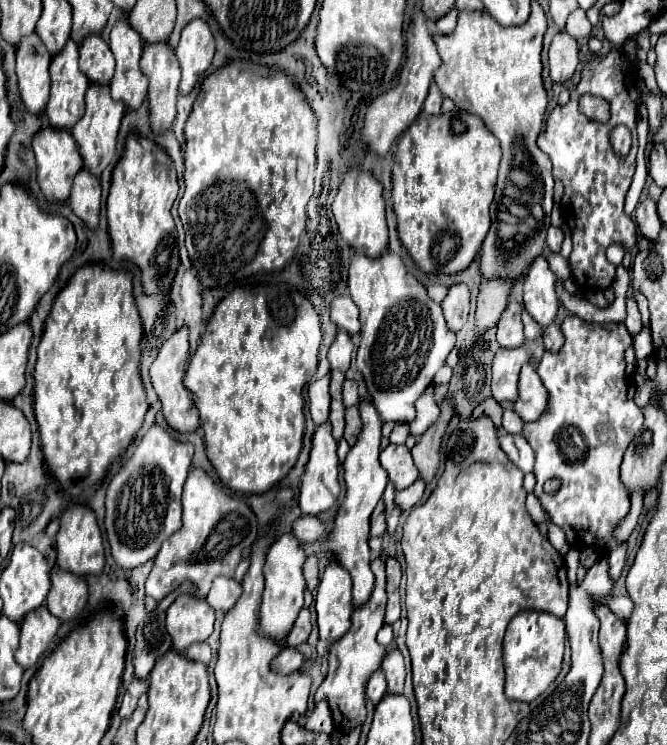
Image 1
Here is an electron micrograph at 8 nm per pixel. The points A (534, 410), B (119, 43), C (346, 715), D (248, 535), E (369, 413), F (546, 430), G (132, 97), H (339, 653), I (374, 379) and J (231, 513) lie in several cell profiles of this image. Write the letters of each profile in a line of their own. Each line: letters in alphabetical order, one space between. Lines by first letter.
A
B G
C H
D J
E
F
I

